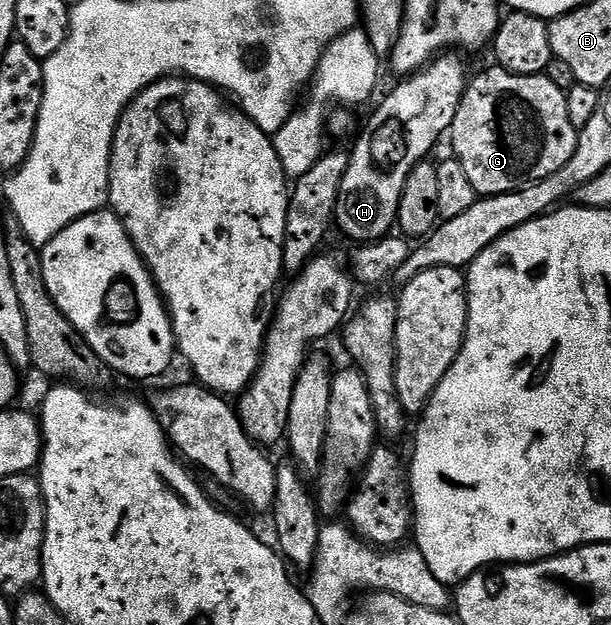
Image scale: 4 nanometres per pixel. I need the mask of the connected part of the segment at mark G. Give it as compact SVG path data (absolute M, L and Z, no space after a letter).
M493 65L490 71L474 78L465 88L459 109L455 113L455 121L451 128L453 135L452 154L463 165L471 185L475 185L478 196L502 195L508 191L519 191L531 183L551 177L571 157L577 148L579 129L571 125L571 117L567 117L567 101L565 91L548 74L512 75L507 68Z

